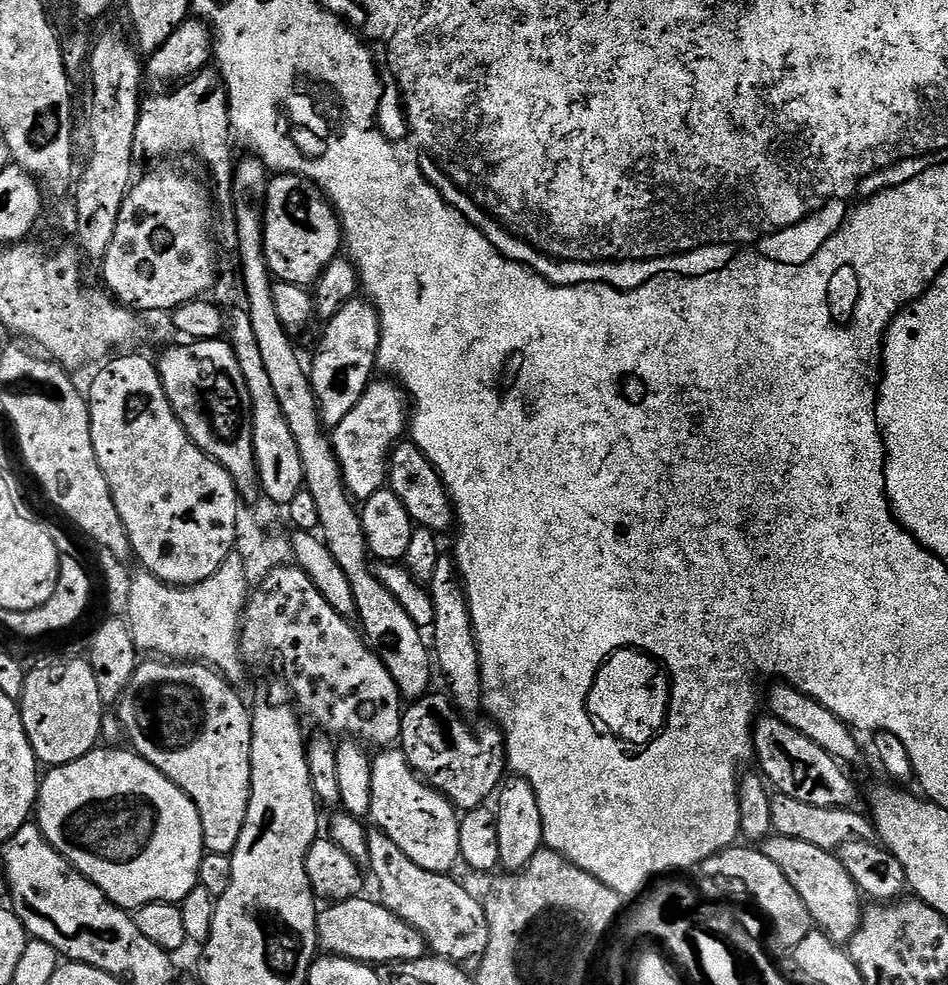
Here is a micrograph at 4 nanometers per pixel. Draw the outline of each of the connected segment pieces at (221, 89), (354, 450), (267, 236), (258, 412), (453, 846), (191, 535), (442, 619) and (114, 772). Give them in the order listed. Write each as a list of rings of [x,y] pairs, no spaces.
[[[209,66],[191,80],[173,87],[169,96],[152,96],[143,101],[140,121],[134,130],[133,157],[140,160],[160,160],[175,152],[189,152],[208,167],[214,185],[214,204],[218,209],[218,240],[228,252],[238,248],[236,215],[232,201],[232,114],[228,110],[228,86],[219,67]]]
[[[373,379],[358,406],[354,406],[354,410],[350,410],[350,414],[346,414],[331,433],[340,469],[344,471],[344,485],[348,487],[348,495],[357,501],[369,500],[387,485],[392,450],[400,443],[410,424],[409,409],[404,409],[404,403],[409,403],[409,400],[408,393],[395,379]]]
[[[276,174],[269,179],[268,205],[264,211],[264,253],[268,259],[269,271],[277,281],[301,286],[315,285],[330,266],[330,262],[334,262],[341,255],[344,247],[344,225],[319,184],[305,176],[291,174]]]
[[[240,307],[233,314],[231,312],[228,318],[228,336],[251,394],[252,437],[259,487],[265,497],[272,499],[273,502],[285,506],[291,505],[305,485],[301,452],[298,450],[294,434],[290,431],[290,424],[286,421],[286,414],[282,411],[270,374],[266,371],[262,353],[259,351],[258,338],[255,337],[247,309]]]
[[[396,750],[381,751],[380,757],[372,760],[373,772],[373,802],[370,813],[375,827],[381,828],[390,838],[394,838],[398,850],[410,858],[410,862],[418,862],[422,870],[431,872],[443,872],[445,874],[453,871],[452,867],[460,860],[460,822],[458,809],[445,798],[444,793],[437,792],[423,776],[419,776],[412,769],[412,763],[404,757],[403,751]]]
[[[120,354],[115,358],[109,359],[107,363],[101,367],[105,368],[93,378],[92,385],[86,388],[88,413],[90,414],[90,434],[94,442],[94,454],[98,458],[98,466],[102,466],[102,474],[106,474],[106,482],[112,491],[114,506],[118,506],[118,514],[122,518],[124,528],[128,532],[135,559],[137,561],[140,559],[141,562],[144,563],[141,565],[143,565],[147,571],[167,584],[189,585],[200,583],[218,571],[219,567],[225,562],[227,555],[235,549],[235,522],[237,521],[238,506],[242,502],[241,497],[238,495],[236,481],[232,479],[230,473],[227,472],[217,460],[211,460],[210,457],[188,437],[186,430],[180,424],[180,419],[174,414],[174,410],[166,398],[166,390],[160,381],[160,373],[157,365],[153,363],[153,361],[151,364],[144,356],[124,355],[128,354]]]
[[[442,554],[434,569],[433,577],[428,583],[435,610],[435,622],[432,627],[434,642],[432,650],[437,667],[448,680],[453,703],[461,713],[477,712],[483,705],[481,690],[481,662],[478,654],[476,632],[473,630],[472,615],[469,612],[468,596],[465,594],[464,583],[459,577],[459,568],[455,559]]]
[[[100,746],[74,762],[53,767],[49,771],[52,773],[49,776],[47,773],[40,782],[40,794],[36,797],[36,807],[34,809],[35,823],[40,825],[42,834],[48,839],[50,846],[54,846],[54,850],[58,850],[58,854],[65,856],[87,880],[94,882],[94,886],[103,890],[119,908],[135,910],[146,906],[150,902],[179,904],[181,900],[186,898],[186,894],[190,894],[190,890],[194,890],[198,886],[198,870],[202,858],[206,855],[200,815],[192,799],[174,782],[170,782],[170,778],[163,776],[153,764],[136,755],[135,751],[127,751],[119,752],[116,748]]]

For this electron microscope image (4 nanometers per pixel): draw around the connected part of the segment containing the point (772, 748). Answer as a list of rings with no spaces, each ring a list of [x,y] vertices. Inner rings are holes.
[[[764,714],[757,719],[752,733],[752,744],[755,759],[760,759],[759,771],[781,796],[798,798],[798,802],[827,808],[852,808],[860,796],[855,782],[848,780],[847,774],[843,772],[845,769],[841,761],[826,754],[826,750],[822,750],[818,742],[810,742],[806,734],[800,734],[794,726],[788,726],[777,716]]]

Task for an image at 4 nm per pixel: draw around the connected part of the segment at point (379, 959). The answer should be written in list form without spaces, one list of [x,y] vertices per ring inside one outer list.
[[[357,898],[354,900],[337,900],[327,905],[328,909],[321,911],[316,918],[316,939],[319,947],[330,956],[344,956],[347,960],[358,960],[362,964],[369,966],[381,966],[380,964],[395,965],[397,962],[406,960],[420,960],[429,951],[428,944],[424,941],[424,936],[406,923],[398,914],[394,914],[385,904],[377,902],[375,899],[364,900]]]

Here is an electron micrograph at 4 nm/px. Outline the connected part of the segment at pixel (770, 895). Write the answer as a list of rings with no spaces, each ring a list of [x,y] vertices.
[[[756,846],[740,847],[724,848],[718,854],[706,858],[699,864],[698,872],[708,880],[733,880],[734,883],[741,884],[752,895],[753,902],[768,915],[777,942],[788,950],[795,950],[798,942],[802,942],[806,934],[814,931],[812,915],[810,910],[806,910],[806,902],[798,898],[798,890],[794,890],[790,878],[786,878],[786,874],[778,870],[775,862],[770,862],[770,858],[766,858],[763,850]]]

